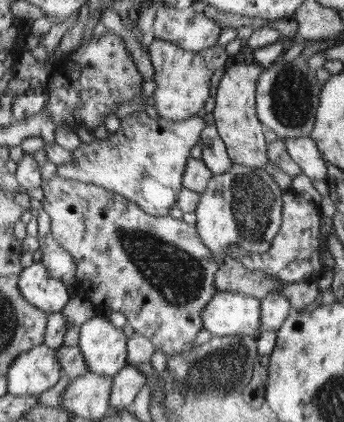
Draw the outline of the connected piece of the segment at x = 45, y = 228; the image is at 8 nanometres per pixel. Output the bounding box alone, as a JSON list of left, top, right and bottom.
[38,210,76,285]

